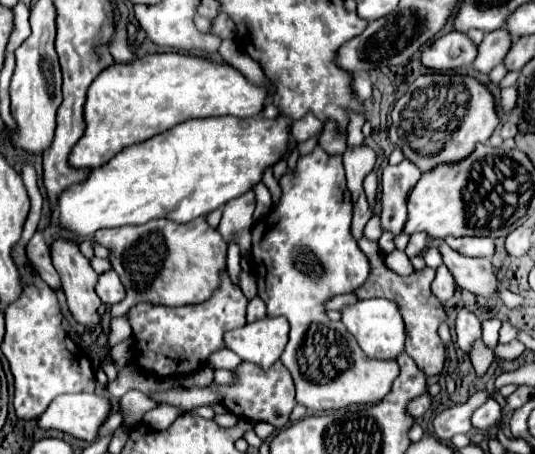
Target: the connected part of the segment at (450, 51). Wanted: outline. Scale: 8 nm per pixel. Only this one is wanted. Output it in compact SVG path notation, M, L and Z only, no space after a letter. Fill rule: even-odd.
M451 31L433 41L421 57L421 63L433 71L467 67L477 57L477 45L459 31Z

